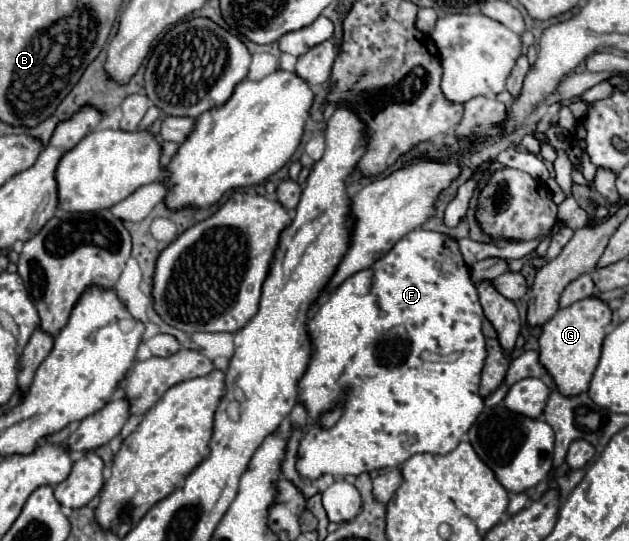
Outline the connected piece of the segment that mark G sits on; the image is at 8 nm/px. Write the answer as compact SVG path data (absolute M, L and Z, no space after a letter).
M588 296L584 300L578 300L576 304L558 310L556 316L552 316L544 326L542 334L538 338L540 342L540 362L556 382L558 390L564 396L576 396L580 392L588 390L590 378L596 370L602 342L606 336L606 326L612 322L612 310L610 306L596 298Z

